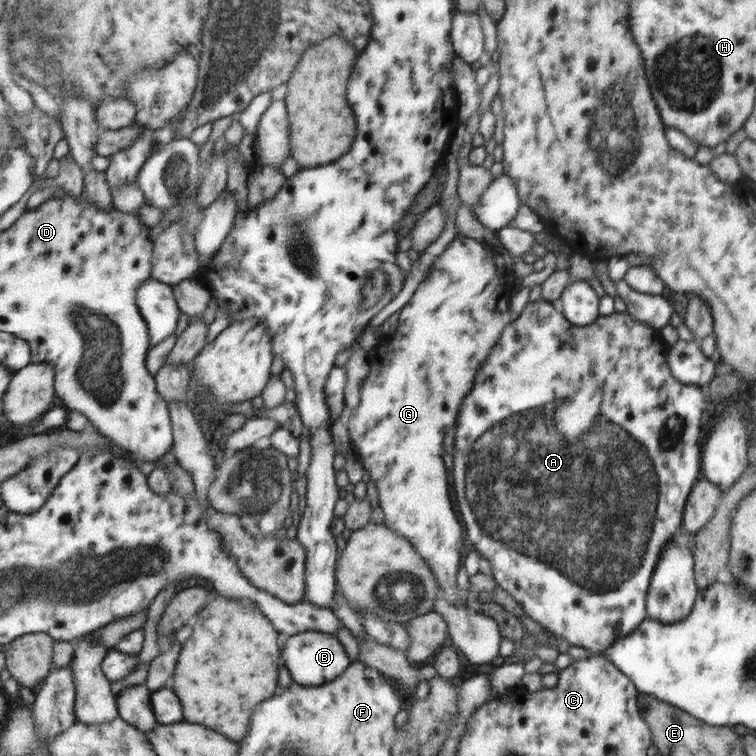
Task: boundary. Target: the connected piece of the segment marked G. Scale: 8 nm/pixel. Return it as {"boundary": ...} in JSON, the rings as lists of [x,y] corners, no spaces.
{"boundary":[[[457,234],[449,244],[445,247],[444,251],[437,255],[435,260],[429,266],[430,272],[425,274],[417,285],[414,293],[409,298],[409,301],[400,309],[397,323],[394,329],[390,329],[392,332],[391,340],[381,340],[375,348],[370,351],[368,355],[369,372],[361,385],[359,393],[359,408],[351,414],[349,418],[348,430],[350,441],[353,442],[355,448],[357,448],[357,461],[361,464],[362,470],[367,472],[369,480],[372,480],[373,486],[377,491],[377,502],[383,513],[383,522],[387,528],[392,529],[399,536],[410,541],[410,544],[414,547],[415,552],[418,552],[422,557],[424,564],[428,566],[430,572],[433,573],[434,580],[438,583],[439,592],[442,599],[447,600],[453,607],[457,607],[459,611],[465,608],[460,604],[458,596],[458,587],[455,584],[455,572],[459,568],[459,548],[463,546],[463,530],[453,514],[453,508],[451,508],[451,502],[449,502],[449,488],[447,488],[447,474],[445,474],[445,468],[443,468],[443,462],[441,462],[441,434],[443,432],[453,429],[453,422],[459,416],[459,403],[465,395],[469,394],[471,384],[473,384],[473,377],[475,377],[475,371],[477,371],[487,357],[487,353],[491,351],[493,343],[499,337],[501,330],[505,328],[506,324],[511,323],[515,316],[511,314],[511,308],[506,306],[507,299],[505,297],[503,288],[500,287],[499,272],[497,272],[497,264],[495,264],[495,253],[499,251],[499,247],[495,247],[495,243],[492,239],[488,239],[485,242],[477,242],[475,239],[464,237],[461,234]]]}

